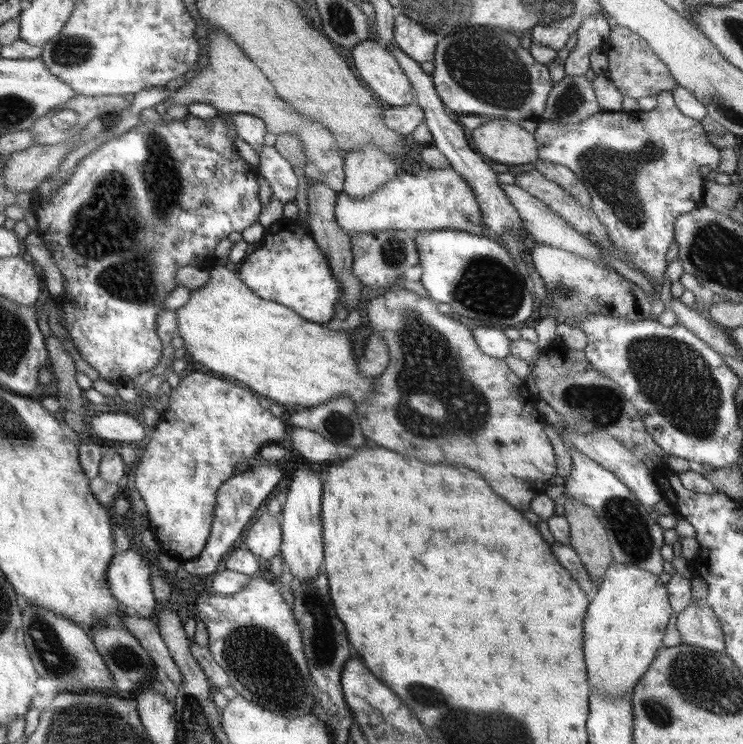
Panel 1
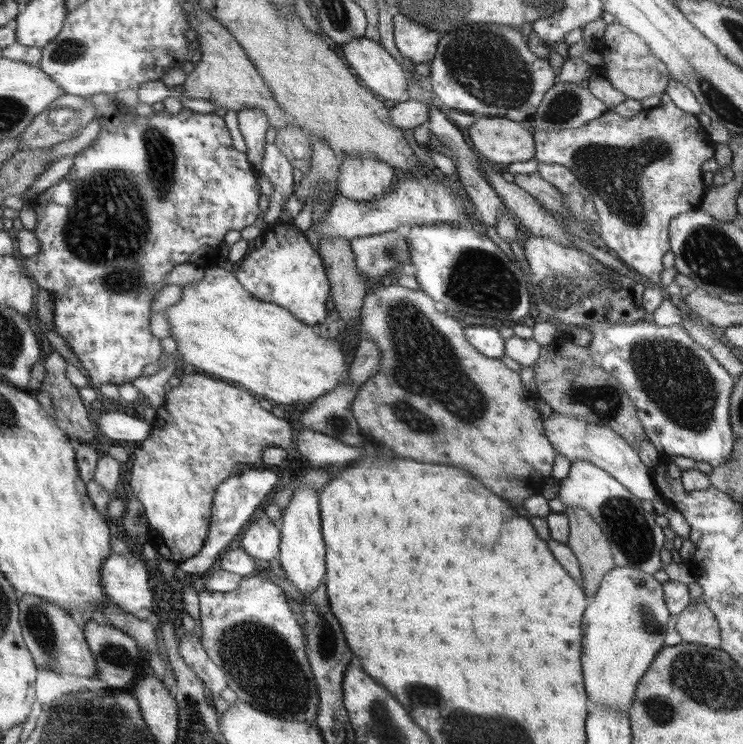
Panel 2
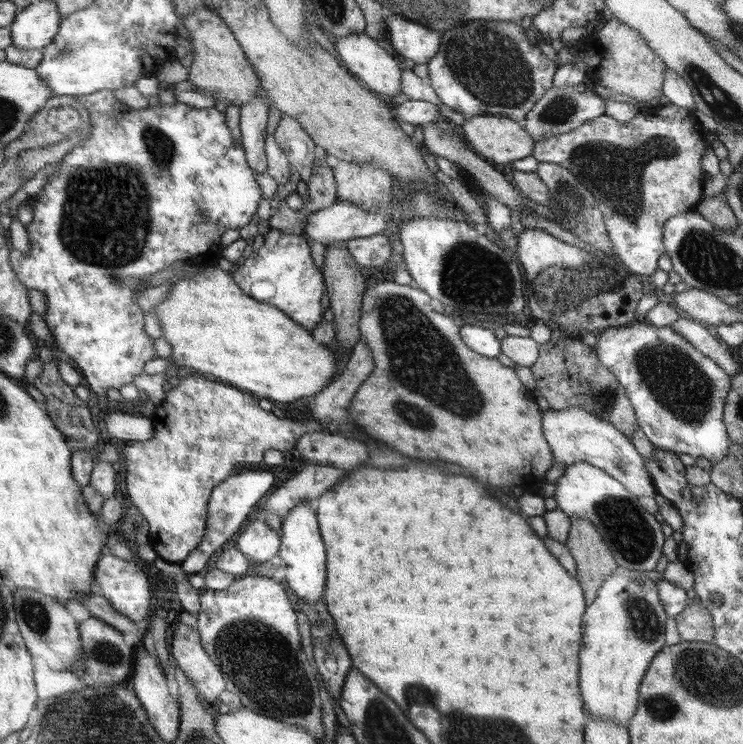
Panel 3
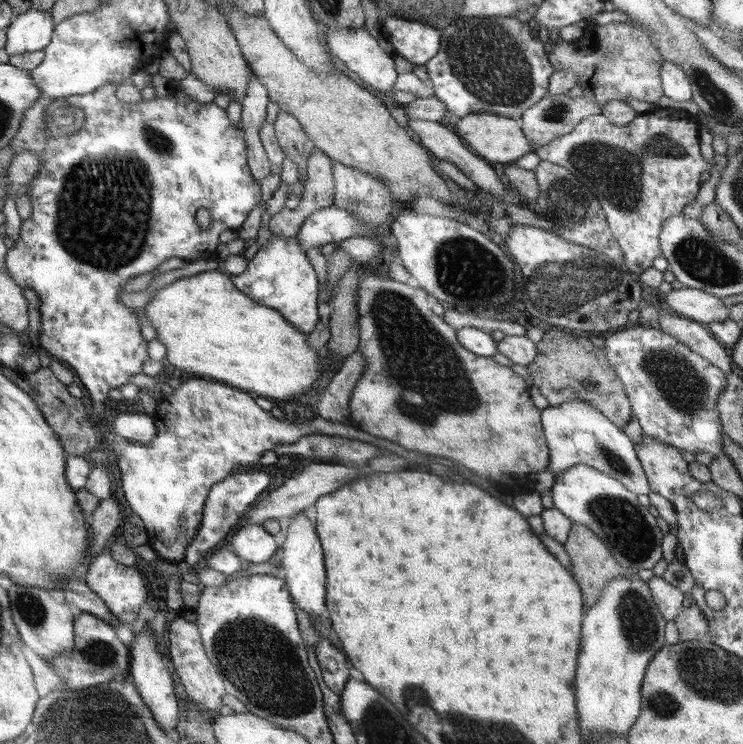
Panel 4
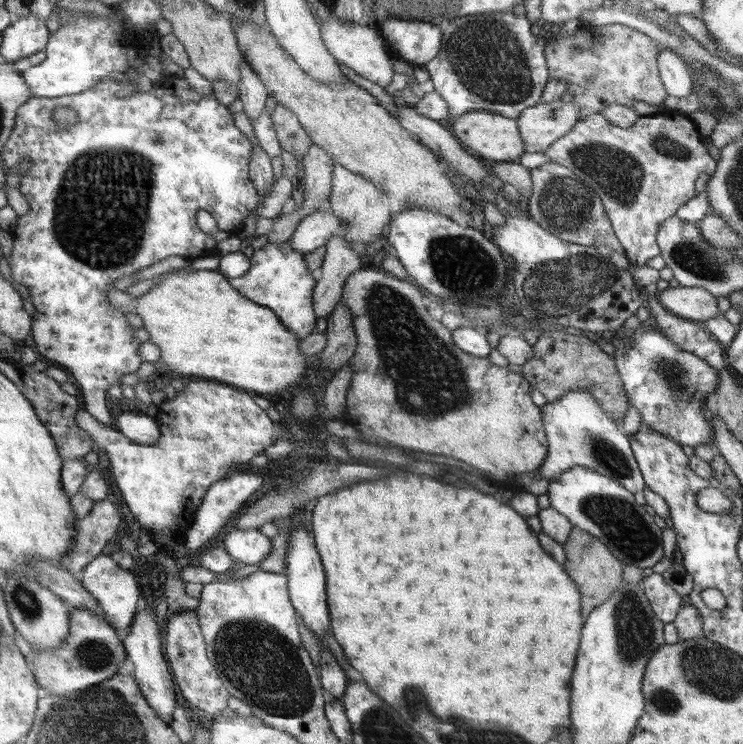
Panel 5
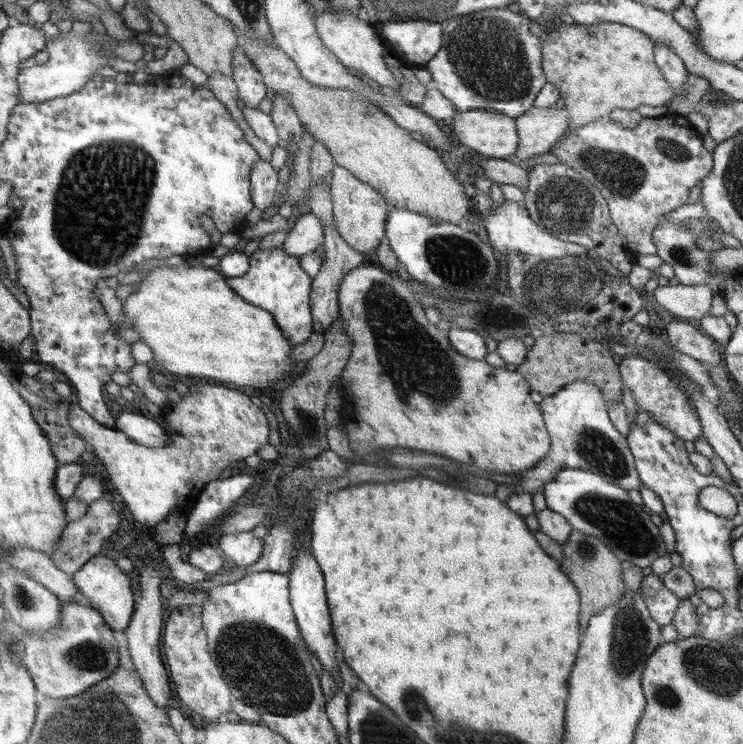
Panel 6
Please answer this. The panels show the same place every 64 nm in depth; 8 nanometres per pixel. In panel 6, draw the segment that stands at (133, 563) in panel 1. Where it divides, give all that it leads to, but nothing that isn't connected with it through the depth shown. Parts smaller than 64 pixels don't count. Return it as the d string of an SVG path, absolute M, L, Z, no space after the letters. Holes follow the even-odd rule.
M96 555L73 575L74 584L82 596L90 600L90 607L101 612L102 619L106 620L114 631L124 631L130 625L130 616L137 609L134 607L134 590L130 584L128 573L124 574L112 560L112 555Z

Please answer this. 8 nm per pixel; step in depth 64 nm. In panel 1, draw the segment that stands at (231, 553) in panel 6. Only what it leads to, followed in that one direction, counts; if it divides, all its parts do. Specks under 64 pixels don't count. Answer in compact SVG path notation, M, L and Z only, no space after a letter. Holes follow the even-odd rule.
M264 512L256 522L250 525L244 537L244 546L252 554L258 555L263 563L267 563L281 552L280 515Z

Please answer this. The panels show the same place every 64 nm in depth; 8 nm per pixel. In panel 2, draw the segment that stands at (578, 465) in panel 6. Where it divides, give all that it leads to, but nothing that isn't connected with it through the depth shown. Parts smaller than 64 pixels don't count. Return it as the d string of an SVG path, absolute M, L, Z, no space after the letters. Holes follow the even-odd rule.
M554 412L553 415L544 420L544 432L546 432L549 441L553 443L554 450L557 450L558 454L566 456L570 462L585 460L593 463L594 466L602 467L602 470L609 471L618 482L621 482L642 500L663 499L661 492L652 480L652 470L638 457L638 451L609 426Z

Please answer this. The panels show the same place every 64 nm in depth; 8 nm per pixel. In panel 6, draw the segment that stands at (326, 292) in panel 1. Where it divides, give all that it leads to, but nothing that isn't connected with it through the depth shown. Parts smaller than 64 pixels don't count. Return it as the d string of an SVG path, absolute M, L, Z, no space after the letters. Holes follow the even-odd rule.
M281 247L272 249L258 249L249 257L250 266L244 276L225 276L225 281L237 291L246 302L262 307L262 310L273 314L274 322L280 326L282 334L292 346L304 344L310 334L314 332L313 316L310 316L310 303L308 294L312 277L308 276L300 266L298 257L290 257Z

